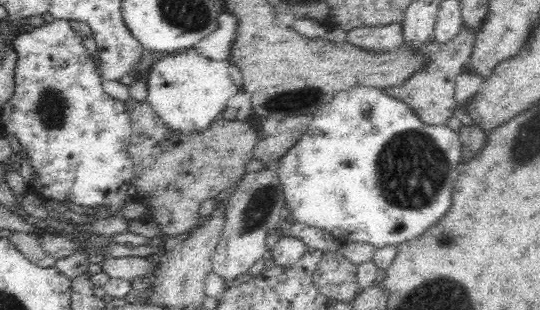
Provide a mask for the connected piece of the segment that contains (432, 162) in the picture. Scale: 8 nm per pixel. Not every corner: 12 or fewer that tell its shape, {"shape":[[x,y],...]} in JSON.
{"shape":[[339,92],[277,162],[297,223],[398,246],[447,213],[462,143]]}

